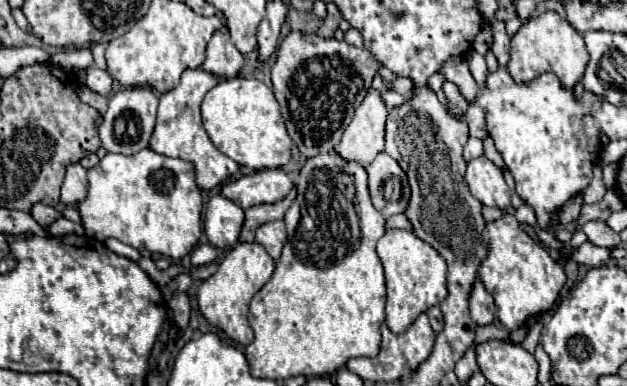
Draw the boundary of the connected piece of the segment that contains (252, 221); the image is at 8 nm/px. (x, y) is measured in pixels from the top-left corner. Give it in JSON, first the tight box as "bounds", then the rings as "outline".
{"bounds":[240,188,296,242],"outline":[[[292,188],[286,198],[278,200],[274,204],[258,204],[258,206],[248,208],[246,210],[246,224],[242,226],[242,232],[240,232],[240,242],[254,242],[254,230],[258,226],[262,226],[264,222],[270,222],[270,220],[284,218],[284,214],[290,208],[294,198],[296,198],[296,188]]]}

